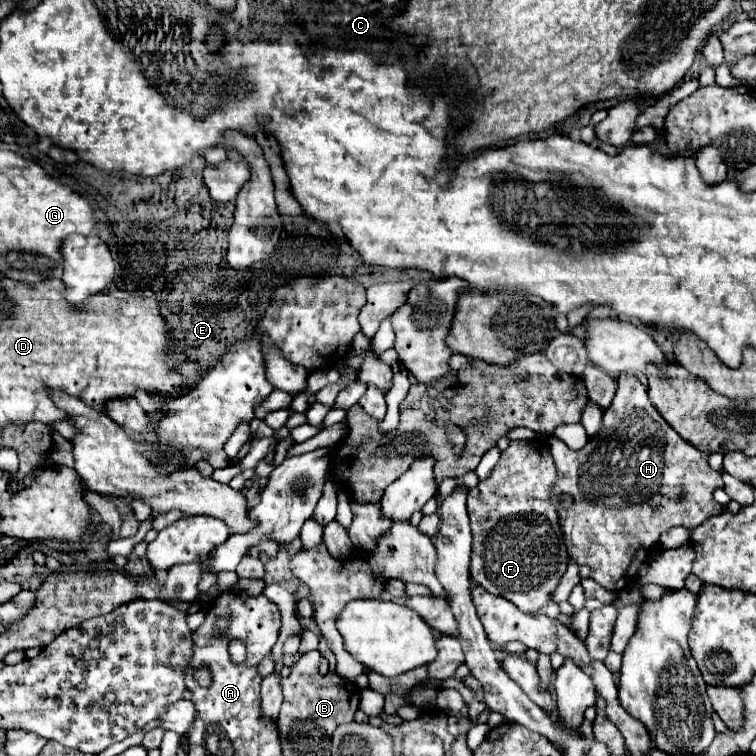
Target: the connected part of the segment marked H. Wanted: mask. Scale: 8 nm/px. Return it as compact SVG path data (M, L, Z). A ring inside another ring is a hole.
M620 374L618 392L604 412L604 422L600 436L588 440L582 450L570 450L562 440L550 436L550 452L554 456L558 468L558 480L554 484L554 492L564 490L572 498L572 506L564 506L558 500L558 514L564 534L564 544L568 554L578 564L590 564L592 578L610 592L620 592L626 588L638 574L642 562L648 558L648 546L644 544L644 534L636 532L636 528L652 526L652 548L664 530L674 526L684 526L694 530L706 518L720 514L724 506L714 502L712 492L722 486L722 476L708 466L708 454L698 452L692 444L686 444L658 414L658 410L650 404L646 388L632 374ZM646 494L652 494L664 512L652 514L652 500L646 500Z

